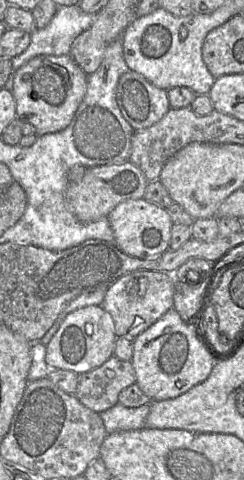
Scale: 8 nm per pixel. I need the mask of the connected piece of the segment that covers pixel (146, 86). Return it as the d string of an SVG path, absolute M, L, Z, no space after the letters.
M129 70L119 78L116 101L124 119L136 131L154 125L170 110L167 91Z

